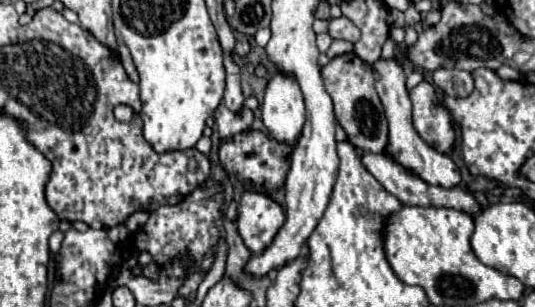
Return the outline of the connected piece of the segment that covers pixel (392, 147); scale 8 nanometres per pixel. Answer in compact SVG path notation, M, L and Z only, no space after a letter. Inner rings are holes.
M391 57L391 59L377 59L373 63L373 71L375 71L375 89L379 93L379 99L385 107L385 115L389 121L389 143L387 143L387 151L395 157L395 161L407 169L413 169L425 183L429 185L441 185L441 187L455 187L457 183L461 183L461 175L455 167L455 163L447 157L437 153L433 147L429 147L427 143L423 143L423 139L419 137L419 133L413 127L411 121L411 99L409 99L409 91L405 87L405 71L399 59Z

